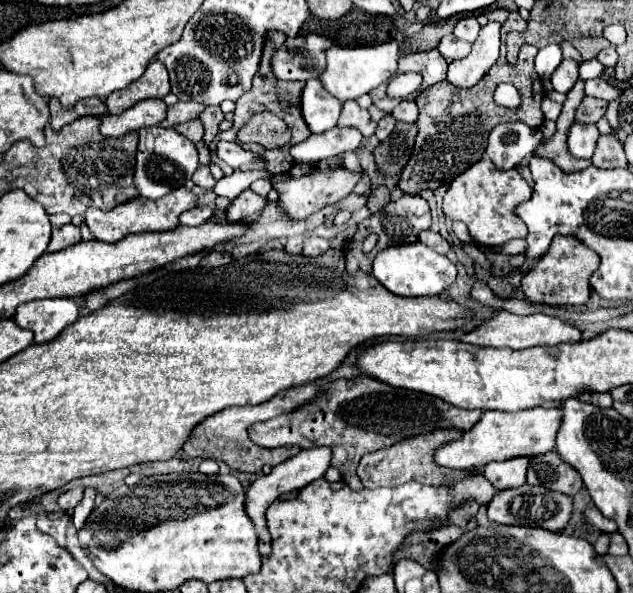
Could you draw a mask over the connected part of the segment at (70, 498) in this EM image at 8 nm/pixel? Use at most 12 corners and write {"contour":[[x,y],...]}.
{"contour":[[76,487],[58,497],[62,511],[74,509],[84,487]]}

